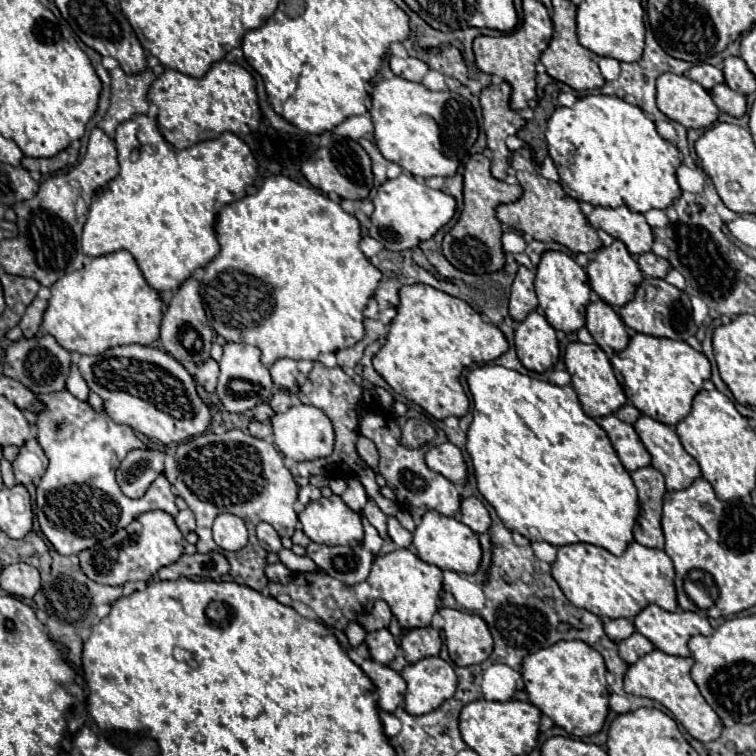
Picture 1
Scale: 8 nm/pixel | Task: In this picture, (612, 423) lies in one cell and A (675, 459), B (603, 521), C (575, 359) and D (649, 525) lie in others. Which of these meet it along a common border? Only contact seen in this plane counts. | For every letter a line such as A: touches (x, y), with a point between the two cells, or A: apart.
A: touches (642, 443)
B: touches (612, 446)
C: touches (604, 415)
D: touches (640, 468)

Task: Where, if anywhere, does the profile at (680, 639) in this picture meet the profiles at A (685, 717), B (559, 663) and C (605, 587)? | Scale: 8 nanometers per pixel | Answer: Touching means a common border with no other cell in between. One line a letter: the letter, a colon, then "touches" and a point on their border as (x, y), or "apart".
A: touches (670, 654)
B: apart
C: touches (658, 606)

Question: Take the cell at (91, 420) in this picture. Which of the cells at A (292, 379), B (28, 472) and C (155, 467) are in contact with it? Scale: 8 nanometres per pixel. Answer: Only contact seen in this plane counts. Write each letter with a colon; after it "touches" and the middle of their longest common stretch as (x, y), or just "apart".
A: apart
B: touches (46, 458)
C: touches (120, 487)

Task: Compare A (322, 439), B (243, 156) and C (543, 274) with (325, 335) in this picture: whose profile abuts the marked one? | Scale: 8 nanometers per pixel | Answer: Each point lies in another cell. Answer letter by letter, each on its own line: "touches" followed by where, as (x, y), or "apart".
A: apart
B: touches (215, 230)
C: apart

